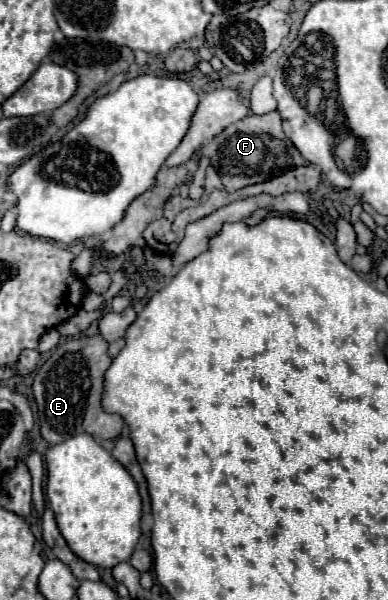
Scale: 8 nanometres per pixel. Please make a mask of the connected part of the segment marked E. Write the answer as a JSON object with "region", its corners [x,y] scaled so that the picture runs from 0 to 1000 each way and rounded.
{"region":[[[263,558],[175,565],[139,578],[88,625],[88,665],[98,678],[103,722],[124,738],[160,738],[186,725],[227,718],[247,732],[299,732],[320,712],[309,692],[284,692],[263,682],[268,622],[289,608],[278,568]]]}

